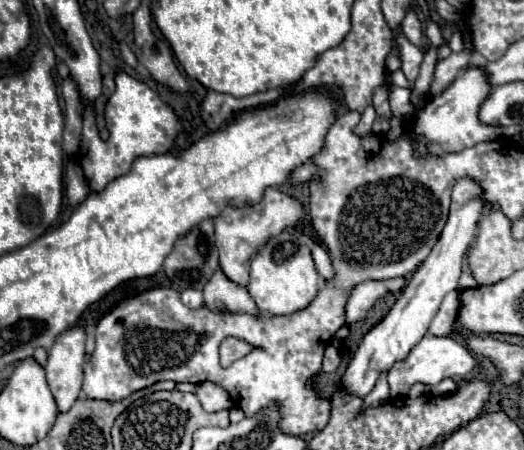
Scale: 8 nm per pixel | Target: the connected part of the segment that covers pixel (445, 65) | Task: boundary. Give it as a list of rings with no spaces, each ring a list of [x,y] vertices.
[[[463,49],[461,53],[451,53],[445,59],[439,59],[433,71],[433,81],[431,81],[431,95],[439,95],[443,93],[443,89],[447,89],[451,85],[451,81],[469,65],[469,57],[471,53],[467,49]]]

